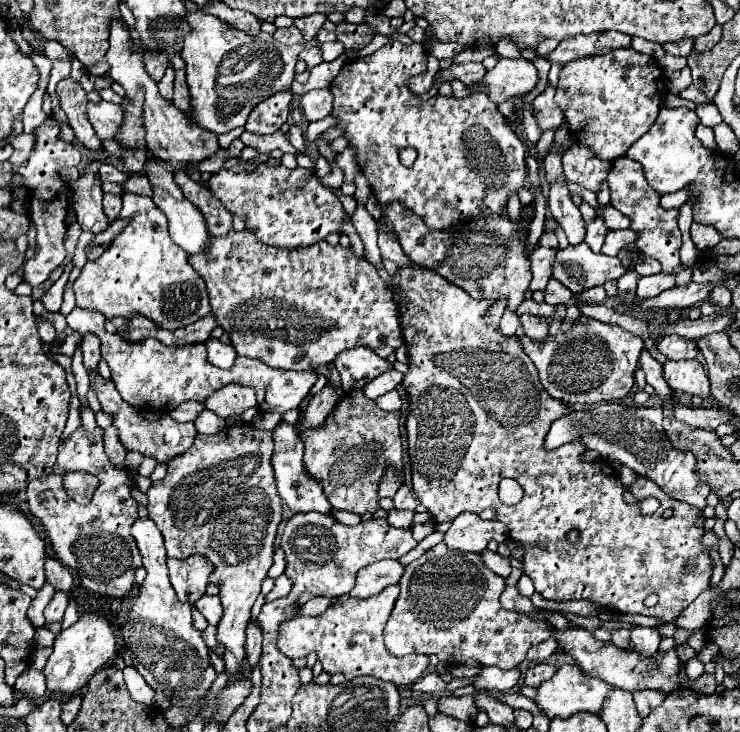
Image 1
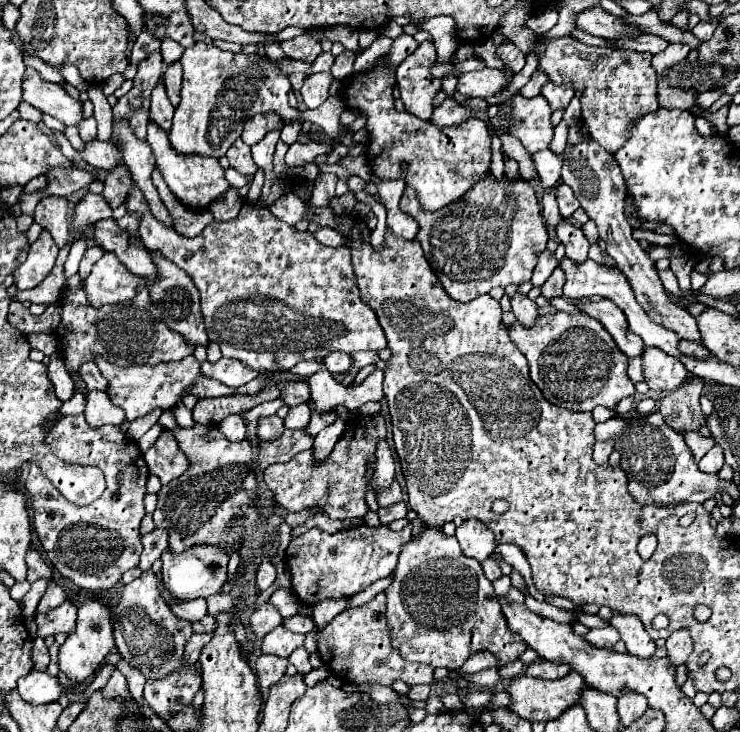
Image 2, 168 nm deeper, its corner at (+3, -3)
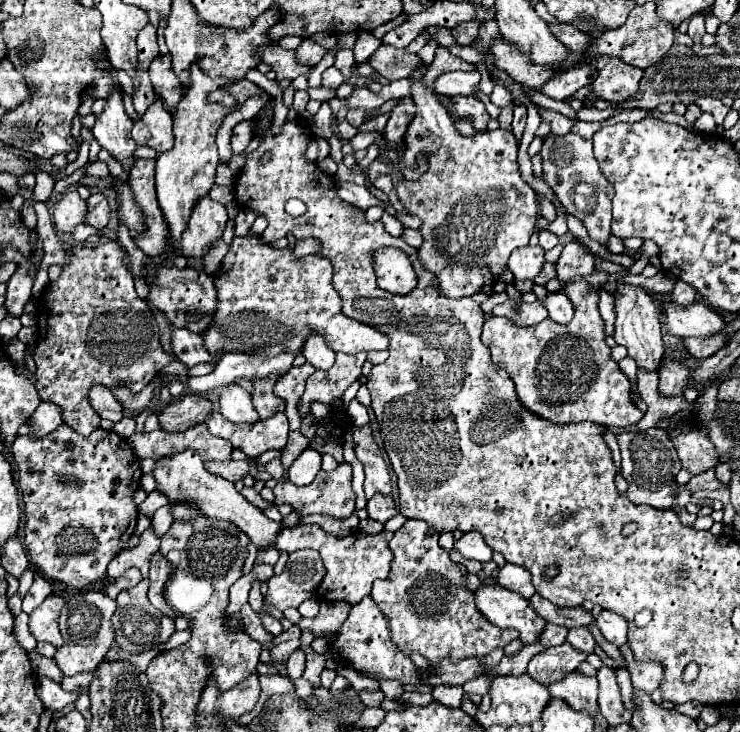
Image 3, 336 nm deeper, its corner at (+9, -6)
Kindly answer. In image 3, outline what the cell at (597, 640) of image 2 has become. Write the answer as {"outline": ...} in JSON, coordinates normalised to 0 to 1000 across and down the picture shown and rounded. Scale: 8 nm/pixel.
{"outline":[[[791,855],[772,858],[769,866],[766,866],[766,877],[769,877],[774,885],[780,885],[780,888],[785,888],[785,891],[791,891],[791,893],[799,893],[801,885],[804,885],[801,866],[799,866]]]}

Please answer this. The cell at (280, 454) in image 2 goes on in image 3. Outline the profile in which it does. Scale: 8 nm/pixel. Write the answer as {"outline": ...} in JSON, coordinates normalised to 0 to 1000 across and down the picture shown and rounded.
{"outline":[[[315,628],[312,631],[280,631],[277,642],[282,648],[299,650],[309,658],[320,658],[339,642],[339,634],[336,631],[315,631]]]}

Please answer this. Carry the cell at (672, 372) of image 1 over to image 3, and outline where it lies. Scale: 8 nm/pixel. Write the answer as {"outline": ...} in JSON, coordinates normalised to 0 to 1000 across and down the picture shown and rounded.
{"outline":[[[834,385],[831,393],[831,467],[850,478],[850,486],[861,495],[861,500],[874,505],[888,505],[896,489],[896,464],[893,464],[893,443],[885,410],[866,393],[845,385]]]}

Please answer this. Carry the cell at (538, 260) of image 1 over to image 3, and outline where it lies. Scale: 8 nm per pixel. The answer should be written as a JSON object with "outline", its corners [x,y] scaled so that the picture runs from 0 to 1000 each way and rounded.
{"outline":[[[728,333],[699,339],[688,350],[688,369],[693,372],[693,377],[699,383],[709,383],[709,380],[720,383],[731,372],[731,363],[736,361],[734,347],[736,347],[736,342]]]}

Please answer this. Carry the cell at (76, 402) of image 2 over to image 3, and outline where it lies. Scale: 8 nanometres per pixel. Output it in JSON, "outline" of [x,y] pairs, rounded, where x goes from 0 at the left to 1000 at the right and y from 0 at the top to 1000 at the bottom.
{"outline":[[[55,549],[55,555],[39,571],[39,579],[26,585],[26,593],[61,596],[82,579],[82,557],[72,549]]]}

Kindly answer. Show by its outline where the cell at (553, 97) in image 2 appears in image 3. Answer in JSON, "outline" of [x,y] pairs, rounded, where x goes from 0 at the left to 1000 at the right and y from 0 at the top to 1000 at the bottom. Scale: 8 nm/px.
{"outline":[[[788,85],[788,90],[777,90],[772,96],[764,96],[761,101],[753,101],[750,107],[745,107],[731,126],[750,134],[750,137],[761,137],[772,128],[777,128],[782,120],[796,117],[801,112],[801,107],[807,107],[807,93],[799,90],[796,85]]]}

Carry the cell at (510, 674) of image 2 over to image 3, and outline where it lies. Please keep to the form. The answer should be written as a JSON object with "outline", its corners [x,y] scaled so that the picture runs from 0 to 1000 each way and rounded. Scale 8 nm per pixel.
{"outline":[[[649,922],[626,936],[627,945],[631,948],[646,948],[654,951],[659,947],[665,929],[666,926],[658,922]]]}

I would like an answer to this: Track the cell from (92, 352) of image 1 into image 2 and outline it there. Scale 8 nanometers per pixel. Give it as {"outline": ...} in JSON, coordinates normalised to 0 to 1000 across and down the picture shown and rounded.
{"outline":[[[126,493],[112,496],[112,501],[107,501],[107,510],[118,526],[118,534],[126,534],[126,531],[142,534],[145,531],[145,518],[136,512],[136,507],[131,504],[131,499]]]}

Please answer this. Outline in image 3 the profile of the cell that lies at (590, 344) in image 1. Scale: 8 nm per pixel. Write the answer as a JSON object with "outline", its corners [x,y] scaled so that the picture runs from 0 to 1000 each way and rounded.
{"outline":[[[796,380],[761,388],[758,396],[774,413],[774,437],[764,445],[734,437],[726,445],[704,448],[685,434],[658,434],[653,467],[664,478],[664,495],[680,503],[696,525],[704,555],[747,579],[780,579],[788,574],[809,577],[820,585],[858,582],[869,563],[853,546],[853,525],[826,489],[818,470],[815,437],[807,423],[809,396]]]}

